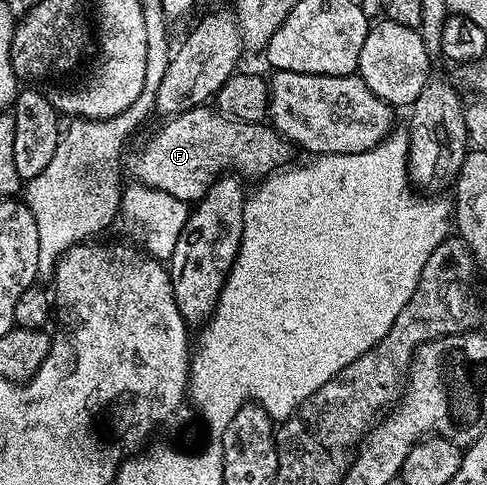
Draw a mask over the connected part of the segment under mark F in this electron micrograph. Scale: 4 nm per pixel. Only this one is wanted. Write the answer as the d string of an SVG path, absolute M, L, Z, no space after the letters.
M211 106L191 108L166 122L136 158L134 179L184 202L197 202L211 183L224 174L259 182L290 161L290 143L267 122L238 120Z

